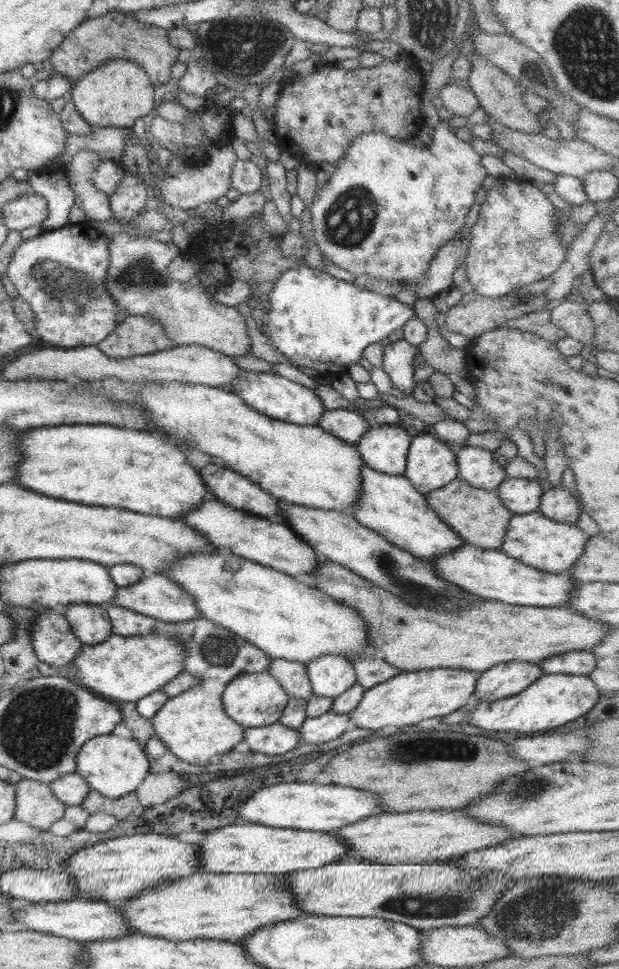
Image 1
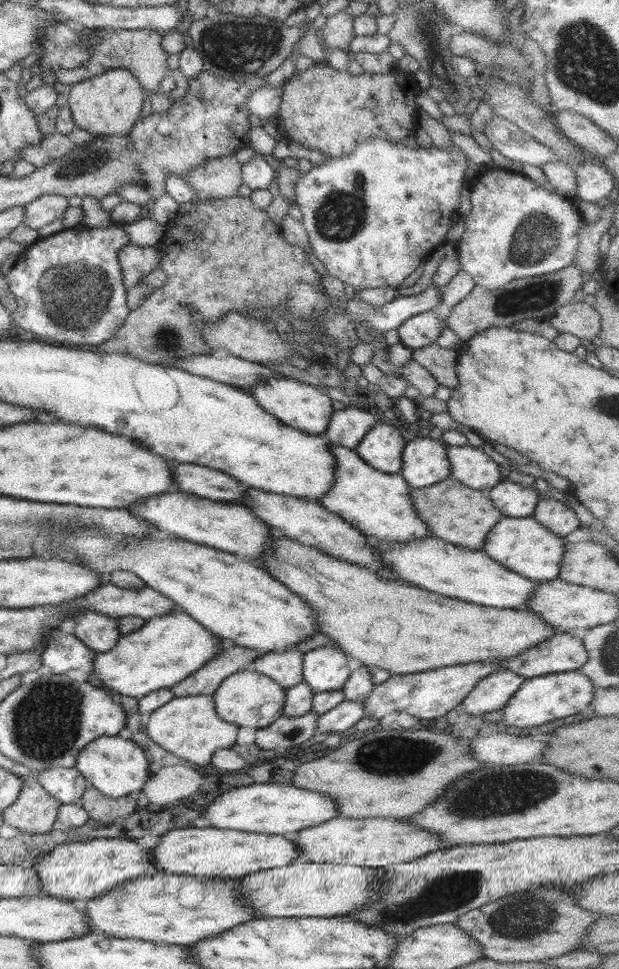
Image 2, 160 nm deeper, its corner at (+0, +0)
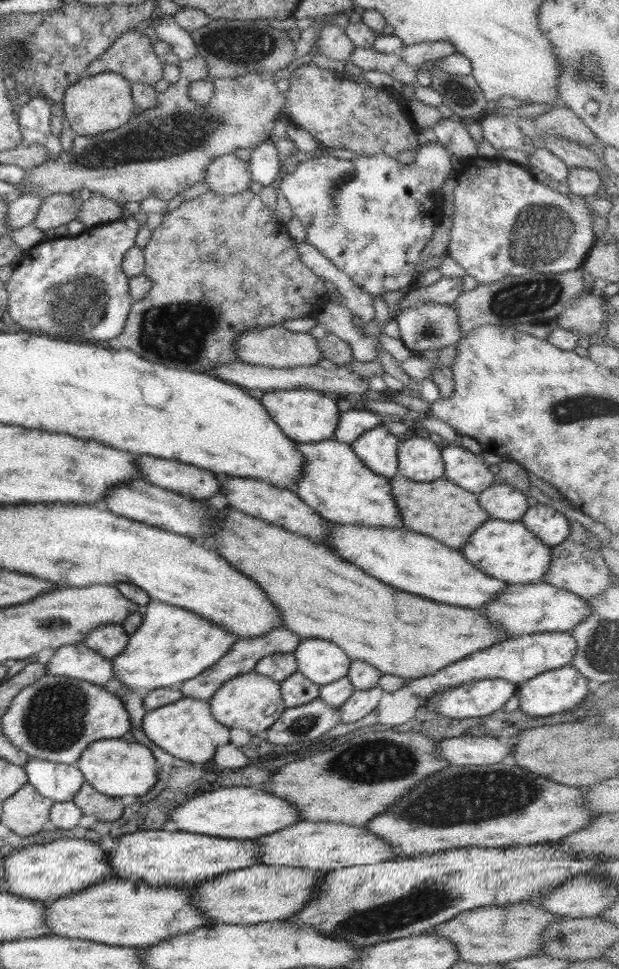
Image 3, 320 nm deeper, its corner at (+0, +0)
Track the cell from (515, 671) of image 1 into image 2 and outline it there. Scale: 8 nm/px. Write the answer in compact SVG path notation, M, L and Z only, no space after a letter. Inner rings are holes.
M499 669L480 680L462 700L461 706L467 714L475 716L499 711L525 680L511 670Z

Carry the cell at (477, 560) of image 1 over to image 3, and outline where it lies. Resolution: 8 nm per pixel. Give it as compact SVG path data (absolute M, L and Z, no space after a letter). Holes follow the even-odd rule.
M328 521L327 526L329 535L325 545L335 554L340 554L342 560L351 562L388 586L440 604L480 609L510 585L484 574L470 564L460 550L450 548L431 536L405 528L367 527L332 521Z

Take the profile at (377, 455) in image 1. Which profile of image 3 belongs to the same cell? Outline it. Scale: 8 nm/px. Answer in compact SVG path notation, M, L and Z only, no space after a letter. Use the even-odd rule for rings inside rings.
M380 424L363 432L351 442L351 447L366 468L391 478L398 472L399 444L398 436Z

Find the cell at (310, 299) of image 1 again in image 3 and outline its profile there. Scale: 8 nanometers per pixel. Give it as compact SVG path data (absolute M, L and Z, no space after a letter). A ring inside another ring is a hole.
M440 278L438 282L424 288L409 291L404 298L404 302L399 305L400 314L414 306L414 304L422 304L422 302L432 302L442 306L452 306L454 301L463 291L463 281L461 278Z

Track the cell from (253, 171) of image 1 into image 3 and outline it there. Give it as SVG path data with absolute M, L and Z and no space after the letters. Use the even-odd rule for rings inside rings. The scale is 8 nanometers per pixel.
M272 138L261 142L251 151L249 158L249 169L254 182L262 186L274 185L283 175L283 157Z

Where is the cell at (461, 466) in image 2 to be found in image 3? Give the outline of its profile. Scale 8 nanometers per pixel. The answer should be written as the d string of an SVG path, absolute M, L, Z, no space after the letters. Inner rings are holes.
M448 444L441 450L445 474L454 484L473 493L486 490L494 480L480 453L474 454L464 447Z

